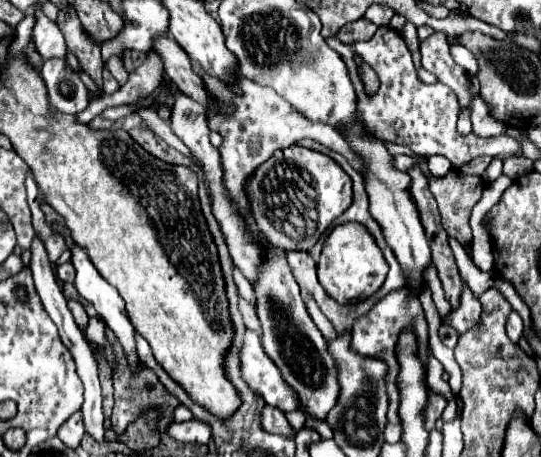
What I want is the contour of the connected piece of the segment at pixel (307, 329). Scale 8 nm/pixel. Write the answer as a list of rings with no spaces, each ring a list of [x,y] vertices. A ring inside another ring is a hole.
[[[262,241],[266,247],[266,263],[262,265],[260,279],[254,287],[256,291],[256,313],[262,323],[264,335],[262,345],[268,357],[278,365],[284,379],[298,391],[300,401],[304,405],[304,411],[316,419],[324,421],[326,413],[338,403],[338,365],[334,357],[328,353],[328,341],[322,337],[314,321],[310,319],[304,301],[300,297],[300,289],[290,273],[290,267],[284,259],[284,255],[270,247],[266,241]]]

